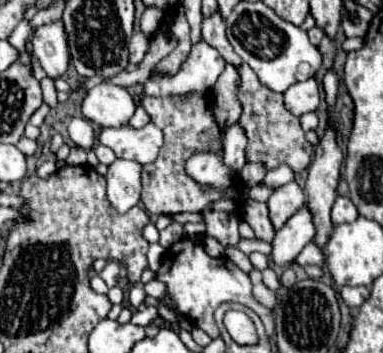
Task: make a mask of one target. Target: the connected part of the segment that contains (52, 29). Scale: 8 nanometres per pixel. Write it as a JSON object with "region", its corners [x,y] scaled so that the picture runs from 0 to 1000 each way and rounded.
{"region":[[[159,59],[91,82],[81,122],[86,122],[86,150],[107,173],[107,190],[117,195],[123,218],[149,224],[175,201],[180,139]]]}

